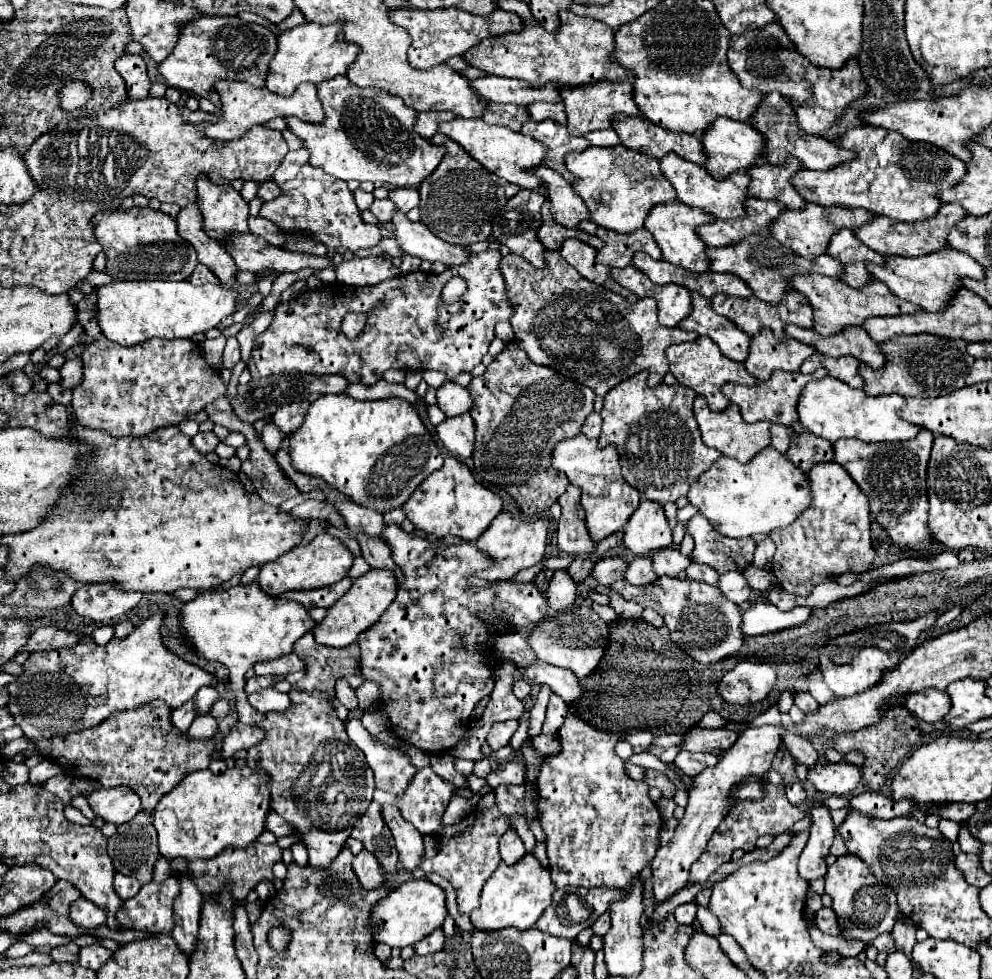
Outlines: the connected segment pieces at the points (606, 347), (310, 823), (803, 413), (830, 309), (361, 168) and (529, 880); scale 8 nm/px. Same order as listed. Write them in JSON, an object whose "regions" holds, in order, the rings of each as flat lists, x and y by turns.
{"regions":[[[557,251,545,253,543,269,535,269,515,253,505,255,499,263,499,269,505,279,507,299,513,307,513,317,509,319,509,323,513,327,513,339,517,341,517,345,533,363,545,365,565,377,577,379,581,385,593,389,599,397,639,371,649,371,649,387,659,385,663,381,663,375,669,371,665,349,673,343,683,343,697,337,695,333,685,333,679,327,671,329,659,325,655,301,639,299,635,305,629,305,621,295,587,281,565,259,561,259]],[[307,631,295,645,293,651,299,659,305,663,305,677,299,679,291,691,291,705,285,711,271,711,265,715,265,721,255,725,261,731,265,731,263,741,247,749,247,765,251,769,261,769,269,775,269,791,271,791,271,809,277,811,289,825,293,825,305,843,309,851,309,863,315,869,325,869,337,855,339,849,345,845,347,837,351,835,351,829,355,827,355,821,365,813,367,805,373,799,375,781,371,767,367,765,363,751,357,745,351,745,351,739,347,737,345,723,337,717,333,707,335,697,335,681,357,675,359,673,359,645,351,643,343,649,331,649,325,645,319,645,313,639,313,633]],[[823,377,817,381,811,381,805,385,805,389,799,395,797,403,797,415,799,423,811,431,817,437,823,437,827,441,837,441,841,437,859,439,863,443,879,443,879,441,907,441,919,433,921,427,911,425,903,421,897,413,899,407,903,407,903,397,899,395,879,395,869,397,863,393,863,389,851,389,847,383]],[[795,275,787,281,791,289,805,295,811,309,813,309,813,331,829,337,843,329,845,325,863,325,869,317,883,317,883,315,899,315,899,313,915,313,919,311,917,305,911,305,899,297,895,297,887,285,881,281,871,279,861,289,853,289,849,285,843,285,843,281,835,277,823,277,823,275]],[[347,75,333,77,317,85,319,101,325,111,323,123,305,123,287,117,287,129,303,141,311,153,309,163,327,175,343,181,383,181,399,187,417,187,443,159,443,149,419,137,413,129,415,111,401,97,389,95,377,87,355,87]],[[527,853,515,865,503,865,501,861,497,871,483,885,481,905,469,915,471,923,479,931,495,931,505,927,515,927,519,931,531,929,535,921,543,915,543,909,551,905,553,891,555,885,551,881,551,873,533,855]]]}

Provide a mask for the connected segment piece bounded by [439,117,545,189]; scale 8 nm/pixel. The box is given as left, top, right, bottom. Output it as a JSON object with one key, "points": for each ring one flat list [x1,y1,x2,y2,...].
{"points":[[455,117,449,123,439,123,439,131,459,143,475,161,479,161,487,171,495,173,497,177,521,187,521,189,541,189,543,183,539,177,531,173,535,165,543,163,543,145,537,145,537,141,531,141,531,137,523,137,521,133,515,133,511,129,503,129,501,125,487,125,479,119,461,119]]}

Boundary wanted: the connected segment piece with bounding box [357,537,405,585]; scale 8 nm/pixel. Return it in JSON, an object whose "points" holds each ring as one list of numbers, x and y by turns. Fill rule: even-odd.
{"points":[[357,537,361,551,363,551,363,559,373,567,373,569,391,569,397,577,397,583,401,585,405,575,399,569,399,565,393,561,391,557,391,549,389,545,383,545,383,541,363,541,363,537]]}

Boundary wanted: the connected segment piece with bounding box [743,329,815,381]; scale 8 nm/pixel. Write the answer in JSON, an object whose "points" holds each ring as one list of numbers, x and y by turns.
{"points":[[761,329,755,337,751,337,749,355,743,365,753,377,763,381,777,369,797,371,813,353,815,349,811,349,811,345,803,345,791,337,779,341,771,329]]}

